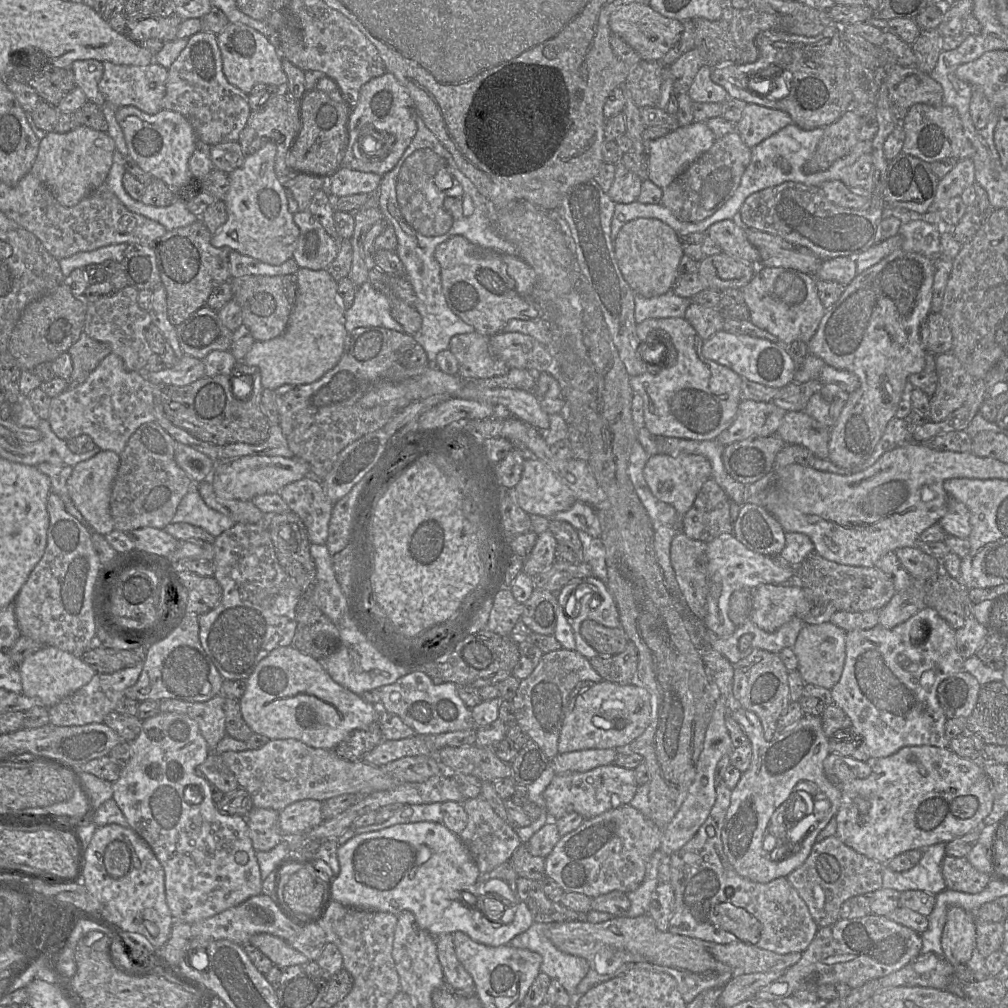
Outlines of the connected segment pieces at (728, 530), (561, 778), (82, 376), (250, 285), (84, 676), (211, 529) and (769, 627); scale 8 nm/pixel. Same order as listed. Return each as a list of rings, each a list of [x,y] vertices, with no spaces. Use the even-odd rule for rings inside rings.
[[[711,477],[699,491],[692,507],[682,516],[682,532],[693,540],[710,542],[721,536],[733,536],[734,522],[730,516],[730,499]]]
[[[608,764],[594,769],[556,774],[543,793],[545,810],[551,820],[558,820],[576,812],[584,819],[598,816],[608,810],[630,804],[637,787],[634,769]]]
[[[83,332],[68,352],[72,358],[73,371],[67,388],[74,388],[83,383],[112,350],[109,344],[94,340]]]
[[[296,274],[278,276],[248,275],[230,279],[233,298],[241,308],[242,321],[255,341],[268,341],[286,329],[297,295]]]
[[[43,646],[28,656],[18,667],[22,682],[22,693],[28,697],[37,697],[47,708],[59,703],[91,681],[96,671],[81,657],[54,646]]]
[[[193,483],[188,493],[183,497],[172,522],[188,523],[200,527],[216,538],[232,528],[236,522],[209,507],[200,496],[198,484]]]
[[[797,583],[763,584],[753,590],[749,619],[761,630],[773,633],[794,617],[803,620],[813,607]]]

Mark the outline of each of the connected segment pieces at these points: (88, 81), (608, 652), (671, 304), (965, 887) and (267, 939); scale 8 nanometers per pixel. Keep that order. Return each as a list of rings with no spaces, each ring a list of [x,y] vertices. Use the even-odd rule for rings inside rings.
[[[96,59],[76,60],[71,64],[76,86],[82,89],[87,99],[102,108],[106,102],[98,84],[104,73],[103,62]]]
[[[590,619],[582,622],[580,632],[601,656],[613,656],[623,652],[630,641],[621,626],[610,628]]]
[[[673,290],[649,298],[635,294],[635,321],[638,324],[650,318],[683,318],[691,303],[690,298],[678,296]]]
[[[945,856],[942,861],[942,875],[946,889],[976,894],[986,888],[991,876],[975,869],[966,857]]]
[[[268,933],[254,934],[250,937],[249,944],[258,948],[271,960],[273,965],[279,968],[292,965],[304,965],[309,961],[288,942]]]

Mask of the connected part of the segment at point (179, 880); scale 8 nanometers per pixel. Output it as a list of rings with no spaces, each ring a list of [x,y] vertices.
[[[160,712],[143,721],[138,736],[130,742],[131,757],[128,764],[122,768],[121,775],[113,783],[113,798],[130,824],[130,828],[137,832],[152,848],[164,869],[165,893],[168,907],[174,920],[194,923],[212,917],[228,908],[239,905],[252,896],[262,893],[262,879],[256,852],[249,834],[249,827],[245,817],[226,815],[219,811],[213,800],[213,786],[197,771],[209,755],[209,747],[201,735],[196,721],[185,714],[175,712]]]

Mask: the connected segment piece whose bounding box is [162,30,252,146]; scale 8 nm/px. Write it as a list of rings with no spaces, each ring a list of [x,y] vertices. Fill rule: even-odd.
[[[201,30],[188,39],[187,46],[168,68],[162,108],[186,117],[198,139],[211,146],[239,140],[252,110],[248,95],[225,77],[216,34]]]

